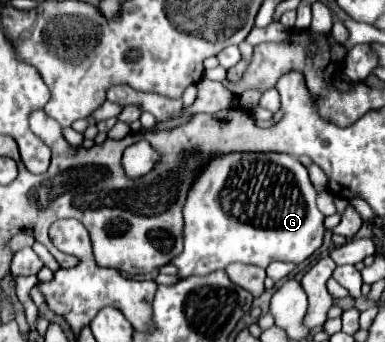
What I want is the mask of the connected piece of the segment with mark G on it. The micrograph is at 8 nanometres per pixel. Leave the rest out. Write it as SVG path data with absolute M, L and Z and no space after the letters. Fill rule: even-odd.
M232 151L232 153L218 153L214 155L214 159L208 159L202 165L202 171L198 171L186 203L184 203L184 251L174 259L174 265L180 269L182 277L190 277L190 275L208 275L214 271L222 271L226 269L230 263L248 263L248 265L258 265L262 269L266 269L272 261L292 261L292 263L300 263L306 257L310 257L320 245L322 245L322 237L324 237L324 215L318 211L316 207L316 189L312 187L310 179L308 179L308 171L306 167L296 159L290 157L286 153L250 153L250 151Z

